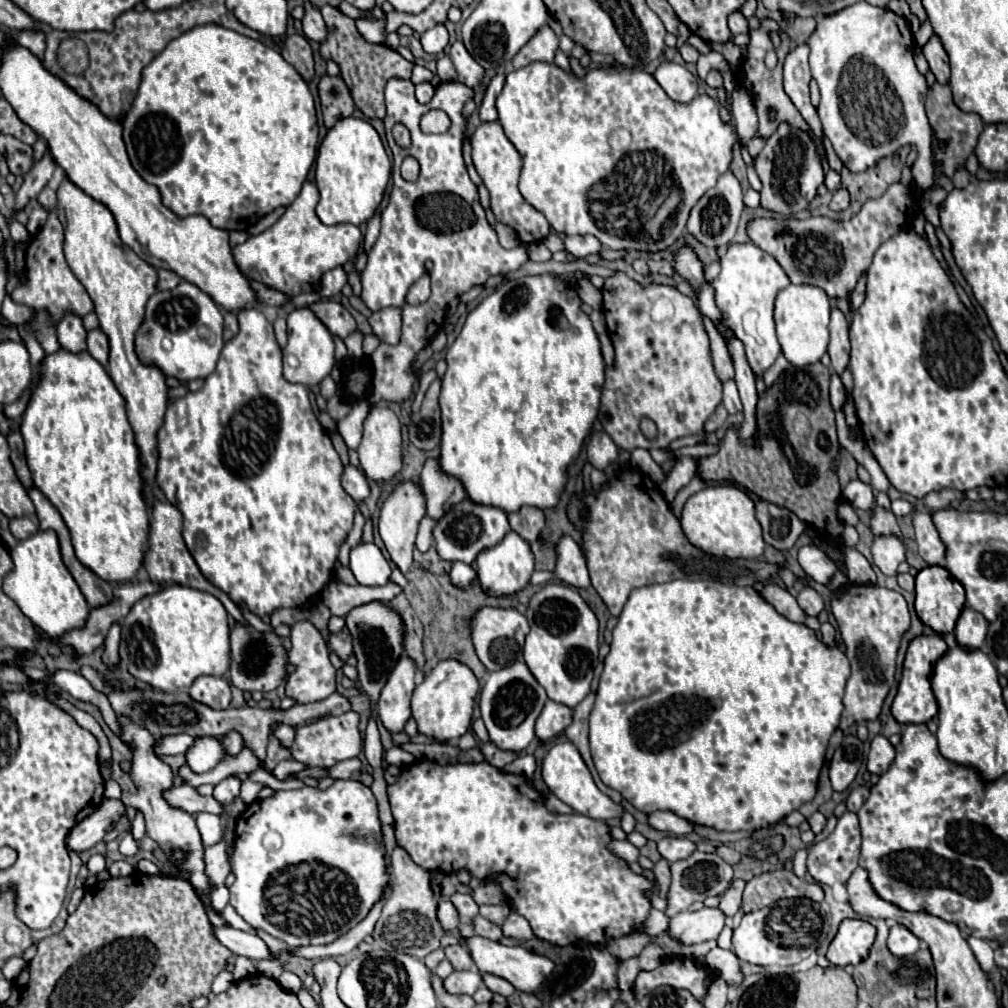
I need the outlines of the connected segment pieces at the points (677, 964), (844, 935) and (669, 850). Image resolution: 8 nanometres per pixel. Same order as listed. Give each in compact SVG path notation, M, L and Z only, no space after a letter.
M674 958L674 960L664 960L658 968L654 970L640 970L634 982L634 994L636 998L646 996L658 986L672 986L676 990L688 990L692 996L702 1002L706 996L710 984L714 982L714 976L710 974L706 966L700 966L692 958Z
M842 920L836 938L832 940L826 958L840 968L856 966L868 958L868 950L874 942L876 930L864 920Z
M666 836L658 842L658 852L664 860L668 862L676 862L682 858L688 858L694 852L694 842L690 842L684 836Z

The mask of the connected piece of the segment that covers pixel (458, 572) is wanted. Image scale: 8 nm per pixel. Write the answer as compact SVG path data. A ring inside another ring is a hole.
M454 562L452 564L452 570L450 570L450 578L456 586L468 586L474 578L476 578L476 572L470 564L464 564L464 562Z

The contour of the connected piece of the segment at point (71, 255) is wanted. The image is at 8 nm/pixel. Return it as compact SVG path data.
M64 178L64 182L60 184L58 194L62 194L62 198L58 198L56 214L64 224L66 262L70 264L74 276L84 284L90 298L94 300L100 328L110 340L108 374L126 400L128 420L136 434L136 444L142 458L142 476L146 480L148 490L156 474L156 432L166 412L166 384L158 368L144 366L136 358L134 334L142 322L148 298L156 292L156 270L148 262L138 258L132 252L132 248L122 244L114 216L106 206L84 194L68 178Z

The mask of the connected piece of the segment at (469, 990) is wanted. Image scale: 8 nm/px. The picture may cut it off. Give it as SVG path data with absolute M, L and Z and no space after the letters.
M476 970L452 972L448 978L444 978L444 990L448 994L468 994L468 996L472 996L478 990L480 984L482 984L482 976Z

